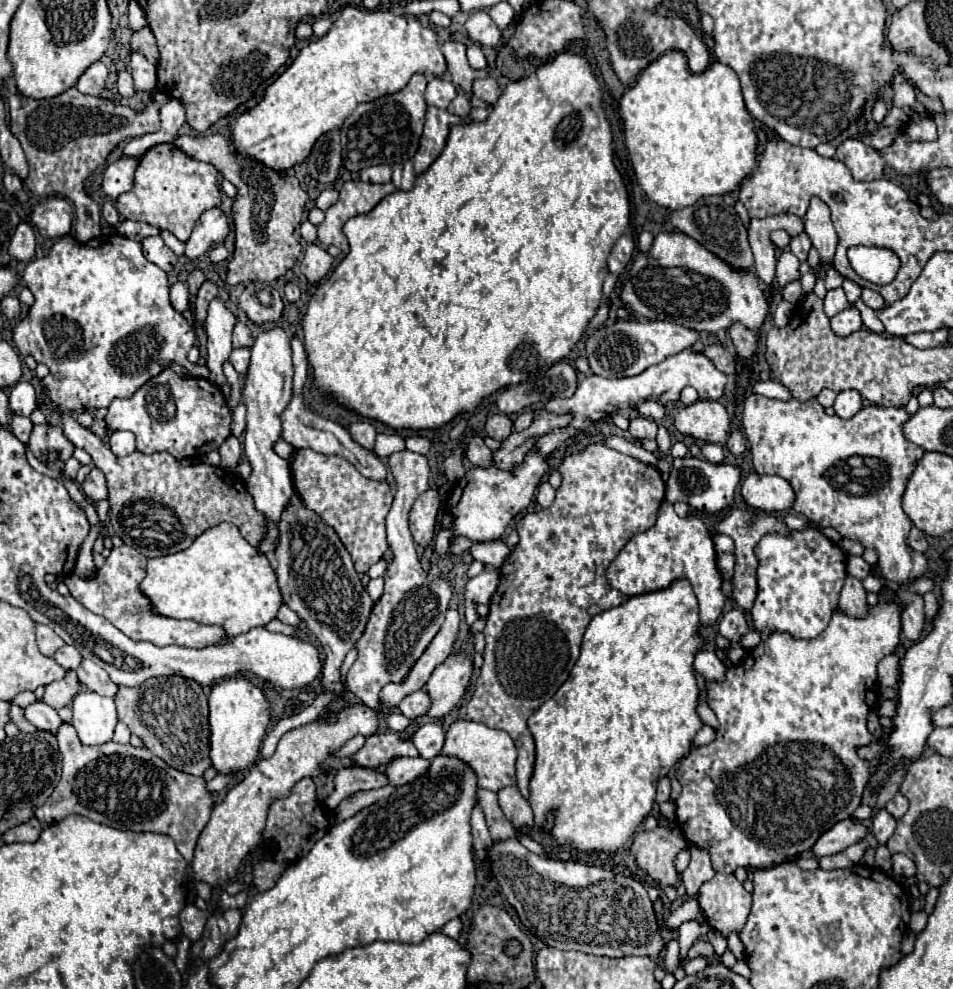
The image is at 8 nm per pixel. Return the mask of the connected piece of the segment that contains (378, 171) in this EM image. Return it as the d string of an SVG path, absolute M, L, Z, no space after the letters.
M374 165L374 167L362 169L360 177L362 181L370 181L370 183L390 183L392 169L388 165Z

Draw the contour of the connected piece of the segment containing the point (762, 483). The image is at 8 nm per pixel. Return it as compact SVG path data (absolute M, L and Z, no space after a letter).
M752 473L742 483L742 497L750 507L756 507L764 513L788 511L794 505L792 485L778 475L758 475Z

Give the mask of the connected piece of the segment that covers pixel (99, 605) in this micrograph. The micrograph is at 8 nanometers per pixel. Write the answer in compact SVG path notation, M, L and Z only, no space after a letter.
M122 545L112 547L110 555L106 557L106 563L88 579L78 577L76 573L70 573L64 577L64 583L70 589L70 595L82 603L86 609L90 609L96 615L102 615L112 621L114 627L118 627L124 635L128 635L134 641L150 641L158 647L166 645L180 645L190 649L202 649L208 645L224 645L230 641L224 627L220 625L204 625L194 619L172 619L164 615L156 615L152 611L152 603L144 593L140 591L140 583L146 577L146 557L138 553L134 547Z

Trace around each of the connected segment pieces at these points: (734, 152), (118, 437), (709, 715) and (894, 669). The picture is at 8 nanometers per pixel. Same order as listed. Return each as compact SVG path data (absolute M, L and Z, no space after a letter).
M664 53L652 61L640 73L638 83L624 93L620 101L620 117L624 119L624 141L640 187L652 201L668 209L684 209L702 197L732 193L756 165L758 137L754 131L754 119L744 105L738 75L720 61L710 63L702 73L692 73L682 53Z
M114 431L110 435L110 449L118 457L126 457L136 451L136 437L130 431Z
M702 703L702 705L698 707L698 715L700 715L700 719L702 719L706 725L710 725L712 729L718 729L718 719L716 719L714 711L712 711L706 703Z
M886 655L878 663L878 685L894 687L898 683L898 655Z

